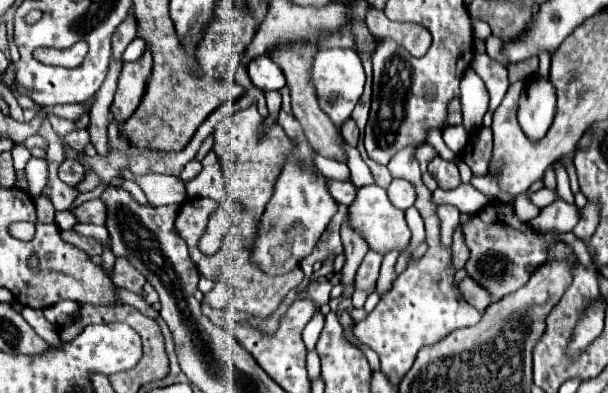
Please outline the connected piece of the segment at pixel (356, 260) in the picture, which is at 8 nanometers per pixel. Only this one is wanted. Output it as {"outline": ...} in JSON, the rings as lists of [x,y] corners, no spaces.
{"outline":[[[347,214],[343,224],[341,224],[341,240],[345,246],[345,266],[343,266],[343,278],[341,282],[347,286],[347,290],[343,292],[345,296],[353,294],[353,280],[355,280],[355,272],[363,260],[363,256],[367,254],[367,242],[359,236],[359,232],[355,232],[351,228],[351,216]]]}

